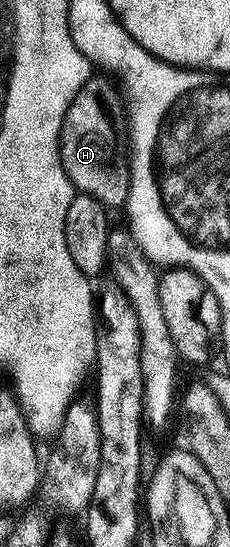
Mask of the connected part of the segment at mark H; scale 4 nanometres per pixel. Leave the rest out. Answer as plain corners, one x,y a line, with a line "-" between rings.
82,87
67,107
61,120
61,130
56,136
56,153
77,193
104,198
105,188
113,181
113,125
100,99
89,87

